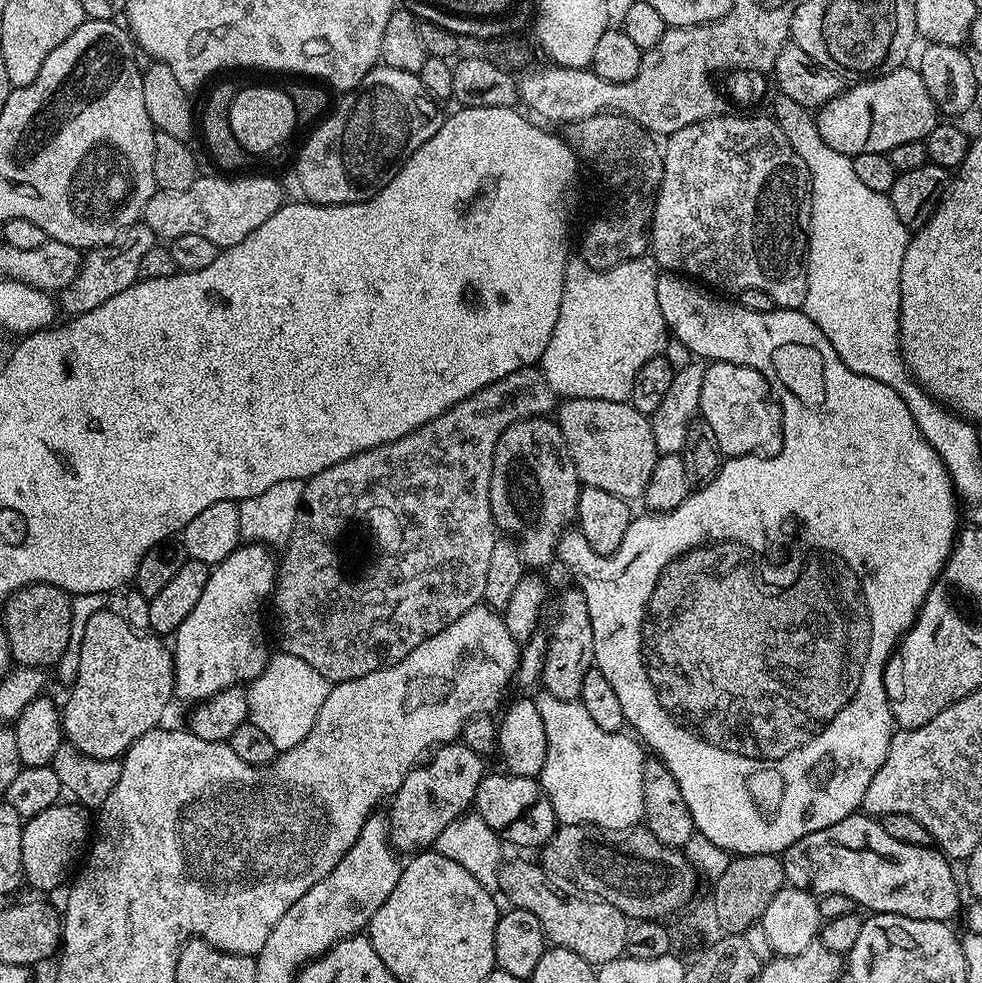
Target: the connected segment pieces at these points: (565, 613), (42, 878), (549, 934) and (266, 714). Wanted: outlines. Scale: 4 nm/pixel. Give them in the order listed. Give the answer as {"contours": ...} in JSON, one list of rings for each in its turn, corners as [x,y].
{"contours":[[[[570,586],[570,589],[563,592],[560,598],[560,612],[558,620],[554,626],[553,632],[550,632],[547,654],[544,656],[543,674],[541,676],[541,685],[544,684],[544,690],[547,695],[556,698],[562,698],[563,701],[572,701],[579,699],[582,686],[585,684],[586,674],[594,666],[594,634],[593,627],[590,626],[589,611],[586,609],[585,596],[581,594],[580,589]]],[[[57,802],[42,813],[29,817],[21,827],[23,875],[28,886],[30,884],[42,892],[50,892],[63,882],[72,864],[85,853],[90,838],[92,822],[89,811],[76,802],[64,803]]],[[[528,860],[505,863],[500,870],[498,892],[501,897],[504,895],[509,900],[507,903],[511,907],[530,910],[530,914],[538,918],[545,937],[555,947],[574,950],[578,958],[586,958],[586,962],[593,966],[609,964],[611,960],[625,955],[629,917],[622,915],[617,908],[604,900],[589,898],[584,894],[573,894],[567,887],[558,886],[557,881],[545,872],[539,863],[531,864]]],[[[285,652],[275,653],[262,674],[256,676],[247,687],[249,721],[264,731],[278,752],[293,749],[305,740],[314,726],[323,703],[329,697],[331,685],[331,681],[302,658]]]]}

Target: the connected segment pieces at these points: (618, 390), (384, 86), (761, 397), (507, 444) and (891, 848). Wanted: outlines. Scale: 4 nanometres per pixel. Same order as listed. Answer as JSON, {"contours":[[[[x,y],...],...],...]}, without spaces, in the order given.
{"contours":[[[[651,254],[603,270],[591,268],[579,258],[569,259],[562,286],[562,306],[558,306],[558,322],[554,322],[554,334],[550,334],[546,354],[542,354],[538,365],[557,397],[631,401],[638,370],[642,370],[650,358],[661,355],[670,339],[662,310],[658,310],[658,278],[661,274],[662,269]]],[[[377,66],[370,69],[366,78],[351,92],[339,97],[340,105],[333,107],[311,129],[308,141],[294,163],[307,199],[314,204],[361,204],[374,198],[402,170],[412,155],[439,130],[442,115],[437,101],[428,95],[419,75],[406,70]]],[[[725,360],[709,363],[704,370],[702,390],[700,391],[700,411],[703,423],[714,430],[714,438],[718,438],[721,453],[728,458],[741,456],[777,456],[784,441],[784,421],[780,419],[780,406],[769,388],[766,378],[758,374],[758,370],[750,370],[746,366],[731,364]]],[[[535,416],[529,420],[515,420],[504,431],[502,438],[498,438],[490,478],[490,510],[497,529],[501,533],[509,532],[507,535],[518,545],[529,569],[544,568],[551,560],[557,559],[558,542],[576,520],[581,487],[570,450],[566,450],[566,438],[562,438],[562,430],[555,419]]],[[[853,814],[826,826],[826,830],[814,830],[806,838],[798,838],[794,846],[782,853],[785,881],[793,888],[811,892],[819,898],[826,894],[846,894],[853,905],[869,908],[869,913],[889,912],[906,918],[919,920],[942,920],[952,922],[962,912],[960,888],[956,885],[956,876],[952,873],[953,865],[947,856],[935,847],[923,848],[920,844],[907,844],[896,836],[891,836],[883,828],[879,819],[867,814]]]]}

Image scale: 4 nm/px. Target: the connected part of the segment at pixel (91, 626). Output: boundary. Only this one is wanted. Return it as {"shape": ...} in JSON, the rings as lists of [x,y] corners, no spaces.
{"shape":[[[105,610],[94,614],[94,618],[90,618],[90,622],[86,622],[86,630],[82,630],[82,650],[78,654],[78,660],[80,660],[80,665],[76,668],[76,681],[72,684],[72,693],[69,694],[68,701],[62,704],[62,719],[64,721],[64,734],[67,743],[71,747],[77,748],[82,754],[93,756],[99,760],[120,760],[128,748],[134,746],[134,742],[138,742],[138,738],[142,738],[142,734],[146,734],[151,728],[157,727],[163,721],[160,719],[163,718],[164,711],[168,708],[168,703],[174,700],[176,684],[173,653],[163,639],[157,638],[152,634],[141,634],[134,631],[124,621],[123,615],[119,611],[111,612],[111,610]]]}

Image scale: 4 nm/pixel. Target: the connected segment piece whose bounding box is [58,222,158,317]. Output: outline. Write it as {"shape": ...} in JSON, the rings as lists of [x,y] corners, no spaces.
{"shape":[[[143,222],[130,226],[123,234],[123,242],[106,248],[93,248],[80,261],[80,273],[70,286],[66,286],[58,294],[58,308],[61,313],[68,312],[69,317],[81,316],[114,298],[114,294],[122,294],[122,290],[132,287],[140,279],[138,266],[149,250],[157,247],[158,238]]]}

